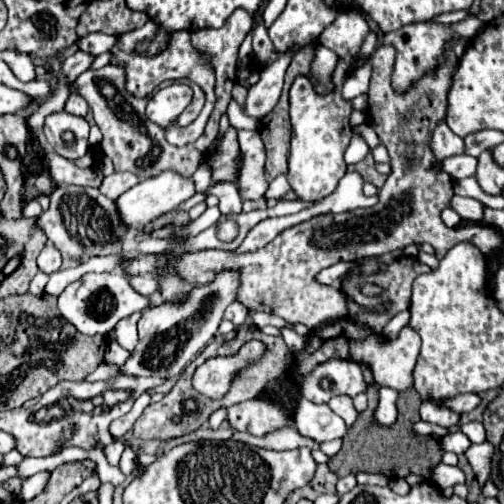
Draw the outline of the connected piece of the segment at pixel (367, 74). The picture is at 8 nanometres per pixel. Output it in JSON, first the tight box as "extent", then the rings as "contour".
{"extent":[341,63,371,101],"contour":[[[367,63],[365,67],[353,71],[351,77],[347,77],[347,81],[343,83],[343,89],[341,89],[343,99],[353,101],[355,97],[367,93],[369,91],[369,79],[371,79],[371,65]]]}

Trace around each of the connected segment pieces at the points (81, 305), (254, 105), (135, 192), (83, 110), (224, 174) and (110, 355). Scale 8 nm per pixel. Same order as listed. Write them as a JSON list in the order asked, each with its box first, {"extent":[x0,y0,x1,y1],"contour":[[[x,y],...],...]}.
[{"extent":[59,271,149,335],"contour":[[[111,271],[111,273],[87,273],[83,275],[79,281],[71,283],[61,295],[59,295],[59,311],[61,315],[73,323],[73,327],[85,335],[109,335],[117,323],[137,311],[143,311],[145,307],[149,305],[149,299],[139,295],[131,285],[129,285],[129,279],[121,273],[121,271]]]},{"extent":[245,45,301,119],"contour":[[[293,45],[279,59],[275,59],[267,69],[261,71],[259,83],[253,85],[247,93],[245,113],[249,117],[261,119],[269,111],[273,111],[273,107],[279,103],[279,97],[281,97],[281,91],[283,91],[283,81],[285,81],[285,71],[289,67],[289,59],[293,59],[293,53],[297,49],[301,49],[301,47]]]},{"extent":[117,171,197,229],"contour":[[[163,171],[161,175],[149,177],[149,179],[145,179],[145,181],[137,183],[135,187],[131,187],[129,191],[125,191],[125,193],[117,199],[117,207],[119,207],[119,213],[121,213],[123,223],[125,223],[129,229],[139,229],[139,227],[151,223],[153,219],[161,217],[163,213],[177,209],[183,201],[187,201],[187,199],[193,197],[195,193],[197,193],[197,191],[195,191],[195,183],[193,183],[191,177],[177,175],[175,171]]]},{"extent":[65,93,89,117],"contour":[[[71,93],[67,99],[67,105],[65,105],[65,111],[71,115],[77,115],[77,117],[85,117],[89,111],[89,105],[85,103],[85,99],[79,93]]]},{"extent":[209,127,241,181],"contour":[[[229,127],[227,135],[221,139],[221,147],[217,155],[209,157],[209,163],[213,167],[213,181],[229,181],[239,179],[241,171],[241,149],[237,143],[237,131]]]},{"extent":[105,343,129,365],"contour":[[[111,343],[107,347],[107,351],[105,351],[105,361],[113,363],[113,365],[123,365],[127,357],[129,357],[129,353],[121,345],[117,345],[117,343]]]}]

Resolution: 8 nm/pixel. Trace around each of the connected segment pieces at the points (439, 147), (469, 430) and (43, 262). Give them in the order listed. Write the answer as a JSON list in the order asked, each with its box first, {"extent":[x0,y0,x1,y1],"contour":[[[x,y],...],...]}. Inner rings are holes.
[{"extent":[429,119,465,159],"contour":[[[441,119],[435,129],[433,129],[433,135],[431,135],[431,143],[429,143],[433,155],[437,159],[445,159],[445,157],[451,157],[451,155],[459,155],[465,151],[465,145],[463,145],[463,139],[457,137],[449,125],[445,123],[445,119]]]},{"extent":[461,421,485,443],"contour":[[[471,421],[467,425],[461,425],[461,431],[471,439],[471,443],[483,443],[485,441],[485,429],[479,421]]]},{"extent":[37,243,63,273],"contour":[[[47,243],[45,249],[41,251],[41,255],[37,257],[37,265],[39,265],[39,269],[43,273],[55,273],[55,271],[59,271],[61,263],[63,263],[63,257],[57,251],[57,247],[53,247],[53,243]]]}]

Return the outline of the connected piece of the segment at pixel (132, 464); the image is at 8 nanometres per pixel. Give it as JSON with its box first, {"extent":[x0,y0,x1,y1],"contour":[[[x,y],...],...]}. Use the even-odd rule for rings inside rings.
{"extent":[119,447,137,475],"contour":[[[131,447],[125,449],[125,453],[119,461],[119,469],[123,471],[123,475],[131,475],[137,469],[137,453]]]}

